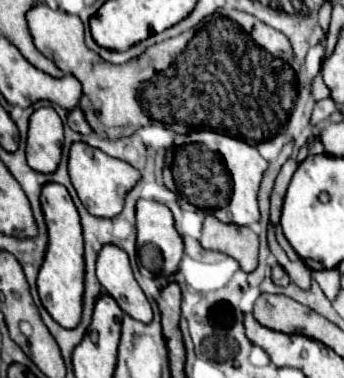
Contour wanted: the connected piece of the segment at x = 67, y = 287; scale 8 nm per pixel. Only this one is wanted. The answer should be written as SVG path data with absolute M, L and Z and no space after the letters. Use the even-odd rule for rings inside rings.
M47 182L41 190L41 208L47 224L47 250L43 256L43 266L39 268L37 290L45 310L65 328L75 328L81 318L81 298L83 298L83 232L77 208L65 190L57 182Z

